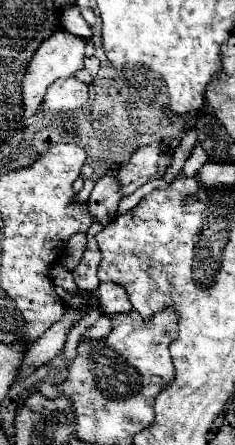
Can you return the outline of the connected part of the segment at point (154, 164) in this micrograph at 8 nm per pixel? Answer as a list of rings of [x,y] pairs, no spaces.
[[[155,145],[139,149],[131,157],[129,165],[117,169],[117,181],[121,185],[123,197],[135,193],[143,183],[163,177],[169,163],[171,163],[169,155],[163,153],[161,149],[157,149]]]

